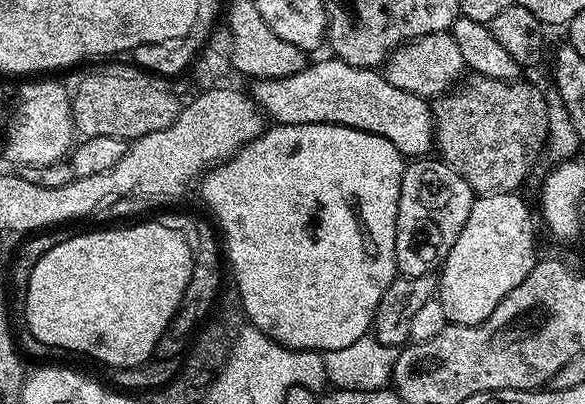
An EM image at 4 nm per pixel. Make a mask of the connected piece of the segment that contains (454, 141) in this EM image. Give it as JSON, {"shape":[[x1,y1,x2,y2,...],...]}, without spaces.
{"shape":[[472,74,459,85,460,92,449,91,435,101,435,151,439,159,472,187,476,196,516,192,528,171,535,166,540,152,542,156,545,151,548,142,548,97,534,85,524,83]]}

